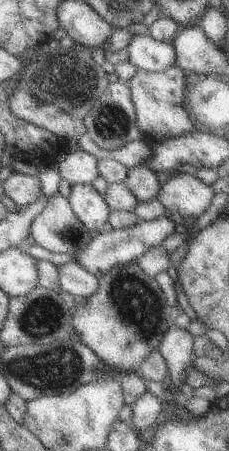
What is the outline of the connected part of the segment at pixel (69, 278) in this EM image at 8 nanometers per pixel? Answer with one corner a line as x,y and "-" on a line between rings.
70,261
58,269
62,289
74,297
91,297
99,289
99,278
79,262

